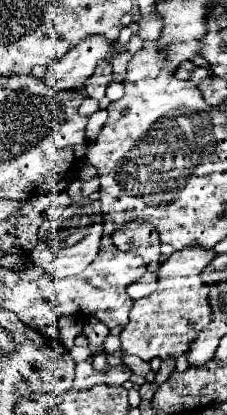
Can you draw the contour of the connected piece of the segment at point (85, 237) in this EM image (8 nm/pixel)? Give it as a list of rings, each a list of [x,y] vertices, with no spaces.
[[[52,220],[44,222],[38,230],[38,244],[30,252],[30,260],[34,266],[44,268],[54,280],[66,278],[70,274],[80,274],[98,254],[100,238],[102,238],[102,222],[90,224],[90,226],[76,226],[76,228],[52,228],[46,230],[46,226],[54,226]]]

